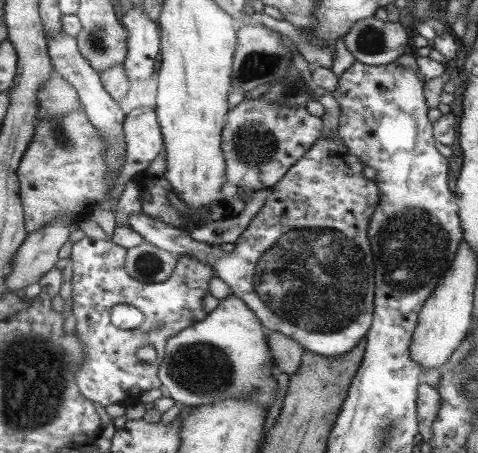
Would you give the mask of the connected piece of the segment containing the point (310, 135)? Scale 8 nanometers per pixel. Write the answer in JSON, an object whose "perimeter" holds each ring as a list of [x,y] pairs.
{"perimeter":[[[244,98],[234,107],[234,110],[230,110],[229,117],[226,118],[226,127],[221,136],[221,150],[224,152],[226,160],[227,182],[238,187],[240,191],[253,190],[253,192],[258,192],[276,186],[281,178],[286,176],[286,173],[309,153],[316,145],[318,138],[323,136],[322,120],[310,114],[306,104],[296,106],[296,108],[288,108],[288,106],[278,106],[266,98]]]}

